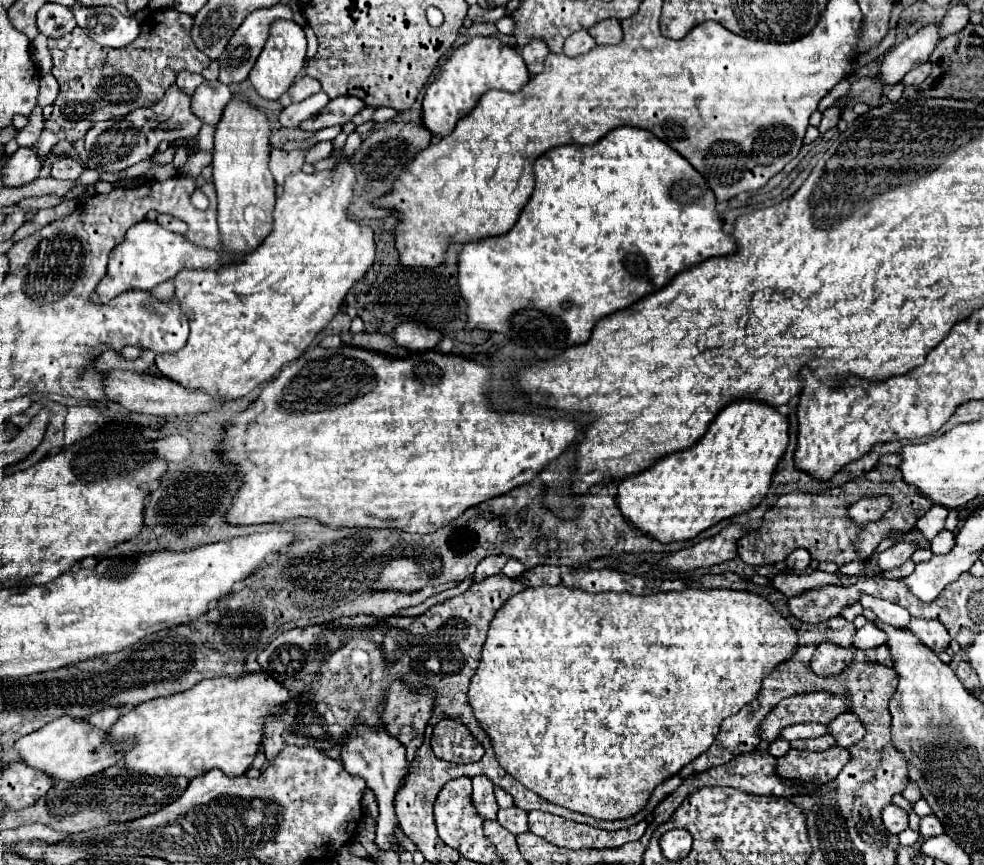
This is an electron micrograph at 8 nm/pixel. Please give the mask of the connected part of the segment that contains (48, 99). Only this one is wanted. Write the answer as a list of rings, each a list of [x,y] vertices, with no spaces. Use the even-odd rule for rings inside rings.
[[[43,74],[41,76],[41,94],[39,94],[39,106],[49,106],[55,102],[59,94],[59,84],[53,74]]]

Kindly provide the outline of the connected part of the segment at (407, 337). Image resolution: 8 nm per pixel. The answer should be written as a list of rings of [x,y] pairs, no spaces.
[[[401,324],[399,328],[395,328],[395,342],[403,348],[409,350],[433,350],[439,340],[441,340],[441,332],[427,328],[427,326],[419,326],[419,324]]]

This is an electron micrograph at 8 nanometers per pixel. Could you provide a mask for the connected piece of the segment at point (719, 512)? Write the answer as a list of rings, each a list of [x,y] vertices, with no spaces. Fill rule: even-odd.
[[[737,400],[717,414],[707,434],[695,446],[677,454],[669,454],[661,458],[657,464],[653,464],[651,470],[621,480],[615,498],[617,506],[623,512],[623,518],[627,518],[633,526],[637,526],[641,532],[645,532],[661,544],[691,540],[699,532],[711,528],[713,524],[759,506],[759,502],[765,498],[771,486],[775,466],[787,448],[787,430],[789,424],[785,416],[781,416],[775,408],[763,402]]]

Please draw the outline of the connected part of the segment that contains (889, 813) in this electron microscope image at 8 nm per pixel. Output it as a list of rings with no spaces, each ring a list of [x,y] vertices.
[[[889,804],[885,810],[883,810],[883,824],[887,826],[887,830],[891,834],[899,834],[901,830],[905,830],[909,826],[907,822],[907,812],[895,804]]]

